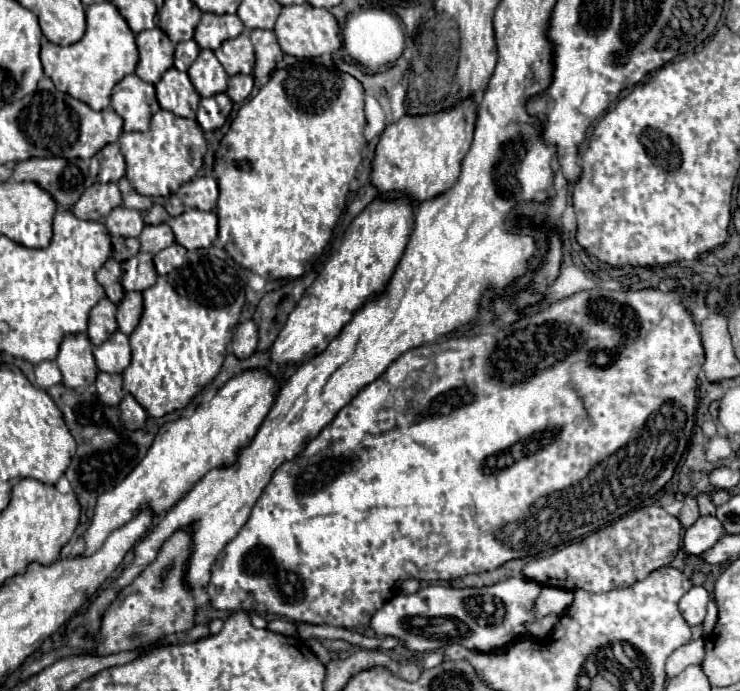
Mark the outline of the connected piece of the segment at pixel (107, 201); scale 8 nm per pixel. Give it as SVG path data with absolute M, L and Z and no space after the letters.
M92 184L72 206L72 214L80 220L98 220L102 222L116 206L122 204L120 190L116 184Z

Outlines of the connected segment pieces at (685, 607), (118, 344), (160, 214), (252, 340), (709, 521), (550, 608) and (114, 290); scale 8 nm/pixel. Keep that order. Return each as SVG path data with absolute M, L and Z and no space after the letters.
M694 586L690 592L686 592L678 604L682 618L690 624L690 626L698 626L702 624L704 616L706 616L706 604L708 604L708 592L702 586Z
M116 330L114 336L110 336L110 340L106 340L104 344L94 348L94 358L102 372L108 372L108 374L124 372L126 366L130 364L128 336L122 334L120 330Z
M154 204L150 210L144 212L144 222L146 224L162 224L162 222L168 222L168 220L170 220L170 214L160 204Z
M252 320L238 324L234 340L232 340L232 352L236 354L236 358L240 358L240 360L250 358L256 352L256 346L258 346L256 324Z
M700 516L686 532L684 532L684 550L692 556L700 556L706 548L712 548L722 538L722 524L718 524L716 516Z
M542 588L538 600L536 600L536 612L538 616L560 616L570 604L572 604L574 594L566 592L562 588Z
M114 258L106 260L106 264L96 272L96 280L104 286L106 296L108 296L114 304L118 304L118 302L122 300L122 296L124 296L124 290L122 290L121 285L121 276L122 268L120 268L120 264L118 264Z

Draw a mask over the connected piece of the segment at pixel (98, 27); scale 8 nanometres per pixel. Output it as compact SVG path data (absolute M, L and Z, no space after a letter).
M102 2L88 6L88 28L82 40L70 46L58 46L44 38L40 58L44 74L52 78L60 92L86 102L94 110L104 110L110 106L110 92L114 84L122 80L122 76L136 70L138 48L134 42L134 32L130 32L130 26L120 16L118 8L114 8L112 2Z

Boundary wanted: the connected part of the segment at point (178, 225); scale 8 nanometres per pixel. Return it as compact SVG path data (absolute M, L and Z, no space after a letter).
M186 208L180 216L174 216L170 228L176 236L176 242L186 250L208 248L218 234L218 220L214 212L200 212L196 208Z

